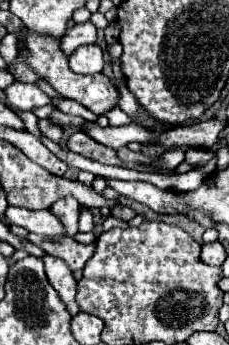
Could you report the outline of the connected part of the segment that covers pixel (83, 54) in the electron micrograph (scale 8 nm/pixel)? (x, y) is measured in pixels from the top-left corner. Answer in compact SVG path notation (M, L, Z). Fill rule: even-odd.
M81 45L69 57L69 67L73 69L73 73L81 73L81 75L101 73L103 65L105 65L105 59L99 45Z

